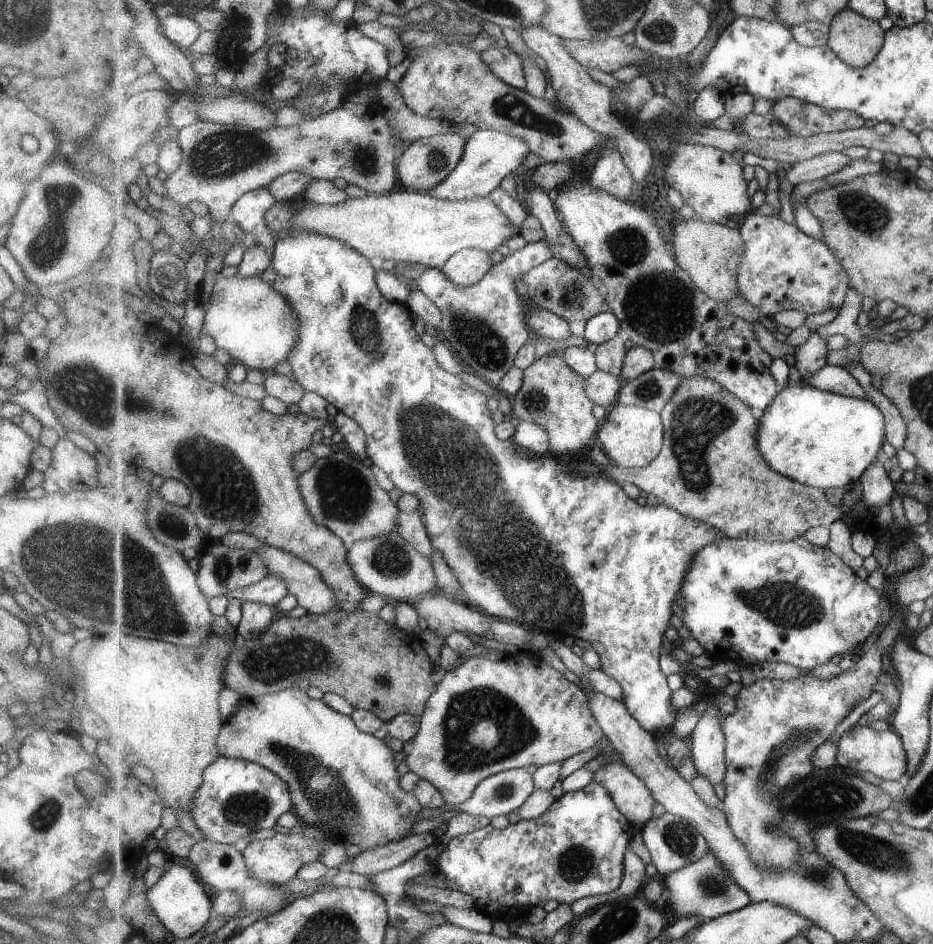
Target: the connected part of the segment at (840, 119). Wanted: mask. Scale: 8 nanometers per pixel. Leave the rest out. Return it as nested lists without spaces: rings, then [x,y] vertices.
[[[787,97],[774,102],[773,114],[785,123],[794,136],[810,137],[838,133],[865,126],[865,119],[849,109],[827,110],[804,100]]]

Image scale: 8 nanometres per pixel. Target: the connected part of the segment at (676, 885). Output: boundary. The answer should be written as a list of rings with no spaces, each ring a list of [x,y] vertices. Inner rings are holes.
[[[709,849],[705,856],[694,863],[668,874],[663,878],[664,885],[670,891],[667,901],[675,914],[683,917],[702,916],[708,923],[720,916],[737,912],[755,902],[753,897],[731,876],[721,859]]]

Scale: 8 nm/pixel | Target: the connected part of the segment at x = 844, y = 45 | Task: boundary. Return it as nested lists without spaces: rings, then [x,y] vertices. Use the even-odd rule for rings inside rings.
[[[849,6],[830,24],[828,45],[855,68],[869,66],[885,44],[886,31],[879,21],[865,18]]]

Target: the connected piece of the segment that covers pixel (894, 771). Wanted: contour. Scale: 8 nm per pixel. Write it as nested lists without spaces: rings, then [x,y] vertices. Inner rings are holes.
[[[857,725],[845,730],[838,740],[838,745],[840,748],[838,752],[839,766],[849,768],[849,770],[872,772],[883,780],[905,781],[908,767],[907,751],[903,740],[894,728],[877,731],[868,725]]]

